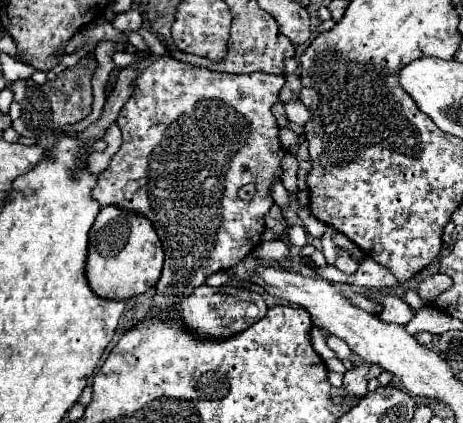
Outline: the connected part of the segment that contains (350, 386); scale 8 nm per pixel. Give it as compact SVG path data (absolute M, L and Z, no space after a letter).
M353 367L343 377L345 397L335 397L335 405L341 405L345 399L361 399L367 393L367 381L381 375L381 367Z

